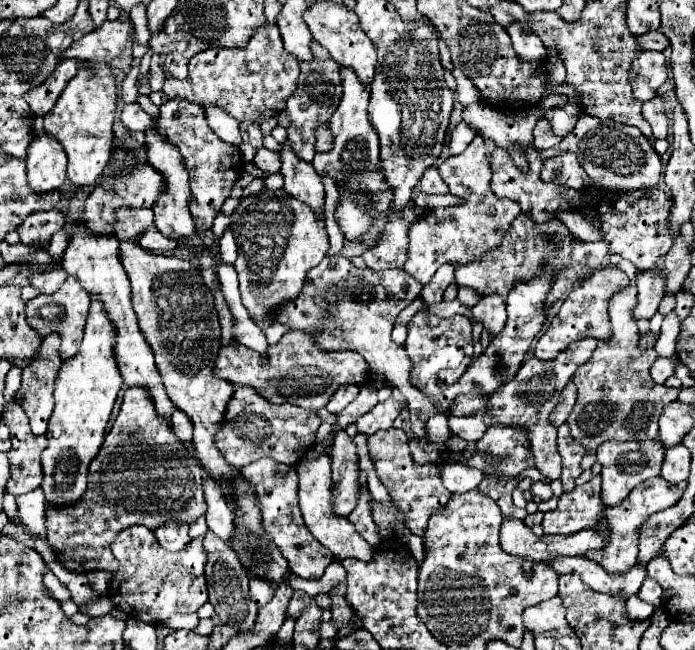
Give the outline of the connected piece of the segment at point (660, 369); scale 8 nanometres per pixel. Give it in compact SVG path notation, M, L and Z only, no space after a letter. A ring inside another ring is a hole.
M658 358L654 364L652 364L652 368L650 368L650 372L652 372L652 380L654 382L658 382L658 384L664 384L672 374L674 374L674 358Z

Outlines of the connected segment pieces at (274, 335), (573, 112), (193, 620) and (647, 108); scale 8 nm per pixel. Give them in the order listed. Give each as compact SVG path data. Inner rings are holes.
M272 324L268 329L265 330L265 336L268 345L274 345L279 342L281 337L289 332L291 329L283 324Z
M566 102L564 106L554 106L554 108L546 110L544 116L550 122L554 134L564 138L574 128L580 112L582 112L580 106L574 106L574 102Z
M186 614L186 616L174 616L170 618L170 622L164 622L164 624L174 630L194 630L198 620L200 620L198 614Z
M656 96L648 102L644 102L644 108L642 108L642 114L644 118L648 120L648 124L652 126L652 132L656 138L666 138L668 136L668 118L666 118L666 110L664 110L664 104L662 104L662 98Z

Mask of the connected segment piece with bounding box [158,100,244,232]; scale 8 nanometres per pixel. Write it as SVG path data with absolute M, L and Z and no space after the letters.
M168 100L160 106L158 118L160 134L166 142L170 142L184 160L184 166L190 174L190 200L188 208L194 218L196 230L206 232L210 230L214 218L220 214L224 200L232 194L234 184L238 182L240 174L244 172L244 160L238 146L230 146L222 142L206 124L206 112L202 106L182 100Z

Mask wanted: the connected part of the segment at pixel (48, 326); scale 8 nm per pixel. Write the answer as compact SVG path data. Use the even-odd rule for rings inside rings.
M68 280L62 284L62 288L52 294L52 296L38 296L26 304L26 316L30 326L40 336L46 336L50 332L62 334L62 346L60 346L60 356L66 360L78 352L78 346L82 342L82 332L88 316L88 306L90 306L90 294L78 286L78 280ZM46 304L58 304L64 310L62 318L54 320L42 320L38 316L38 310Z

